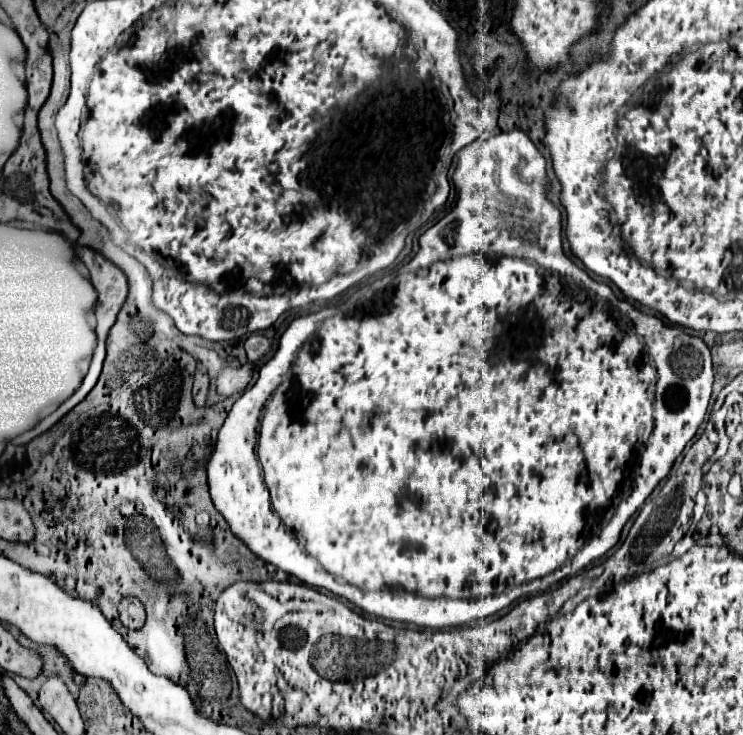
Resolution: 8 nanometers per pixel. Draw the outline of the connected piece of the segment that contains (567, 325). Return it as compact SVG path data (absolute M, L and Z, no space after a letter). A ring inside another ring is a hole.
M510 131L510 133L500 133L496 137L490 137L480 147L480 159L476 167L464 177L464 183L458 191L458 203L454 205L454 209L448 211L436 225L432 225L420 235L418 253L410 263L402 267L404 271L412 271L412 269L418 269L418 271L412 271L412 273L398 271L398 275L392 281L382 277L372 285L358 289L360 297L352 305L352 311L346 315L336 313L334 317L330 317L334 311L322 309L318 313L296 317L288 325L288 329L280 337L276 355L260 367L258 381L250 389L246 389L244 395L232 405L224 425L218 431L212 457L206 465L210 497L216 511L222 513L230 529L234 529L232 533L262 561L276 565L278 569L298 577L310 587L328 589L334 595L352 601L364 613L377 615L386 620L404 621L424 629L420 627L420 597L456 597L462 601L476 601L476 597L484 597L484 619L486 619L510 607L522 595L544 592L562 580L576 575L578 571L582 571L602 555L606 555L618 543L626 521L640 509L640 505L656 489L656 485L664 477L668 477L676 457L684 451L686 443L696 435L708 409L714 383L710 349L700 337L688 335L680 327L664 323L660 317L646 315L636 307L628 305L628 301L620 301L604 281L594 281L584 269L576 267L564 255L562 237L560 237L562 213L548 199L548 183L550 181L546 173L546 159L534 147L534 143L526 133ZM484 253L512 255L512 257L488 257ZM546 267L558 267L558 271L552 273ZM318 323L322 323L320 329L316 329ZM640 337L648 345L652 357L646 345L640 343ZM262 409L264 409L264 415L262 415L260 435L258 435L258 417ZM256 435L258 435L260 461L256 457ZM294 529L312 557L300 547L300 543L292 535ZM380 593L396 593L396 601L380 601Z

